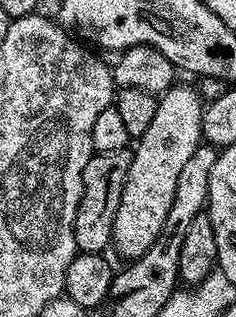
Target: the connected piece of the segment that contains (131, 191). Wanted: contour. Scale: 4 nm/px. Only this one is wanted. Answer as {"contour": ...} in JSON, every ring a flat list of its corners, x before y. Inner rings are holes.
{"contour":[[182,83,175,84,173,89,158,97,156,115,152,124,144,135,137,138,133,146,132,167,128,171,128,179,124,183,124,195,120,195,120,207,116,211,116,223,112,229,112,249,126,259,137,259,143,257,156,243,160,231,164,227,164,219,168,219,168,210,172,207,172,195,176,195,176,182,180,180,180,170,192,159,192,155,203,144,202,140,202,110,204,102,201,92,197,88,189,89]]}

